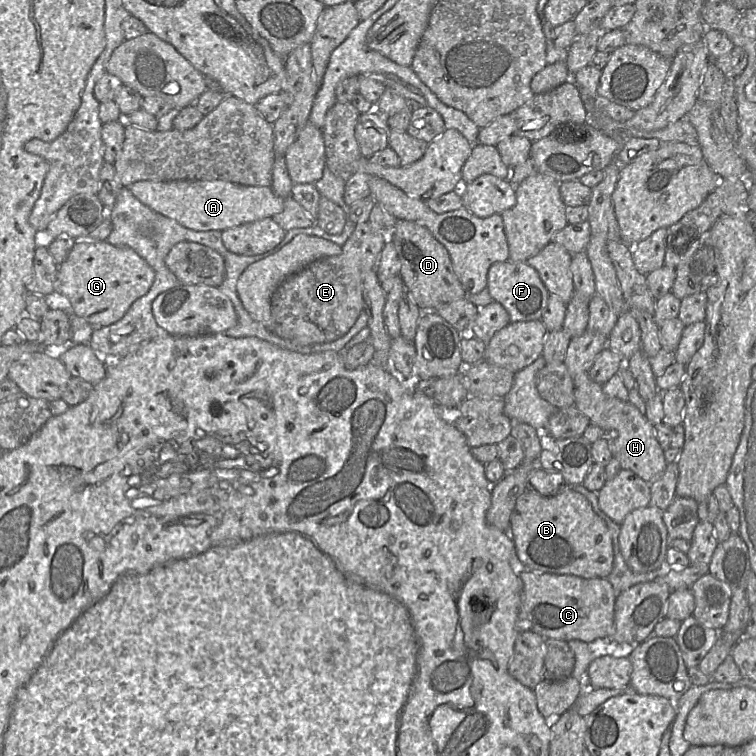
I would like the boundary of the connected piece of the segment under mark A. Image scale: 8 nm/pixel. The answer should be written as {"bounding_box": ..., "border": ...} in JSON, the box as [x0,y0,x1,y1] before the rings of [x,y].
{"bounding_box":[128,180,284,231],"border":[[[176,180],[176,181],[137,181],[128,190],[144,205],[171,218],[180,225],[196,231],[223,231],[262,218],[280,213],[284,198],[277,196],[269,186],[244,186],[225,180]]]}

